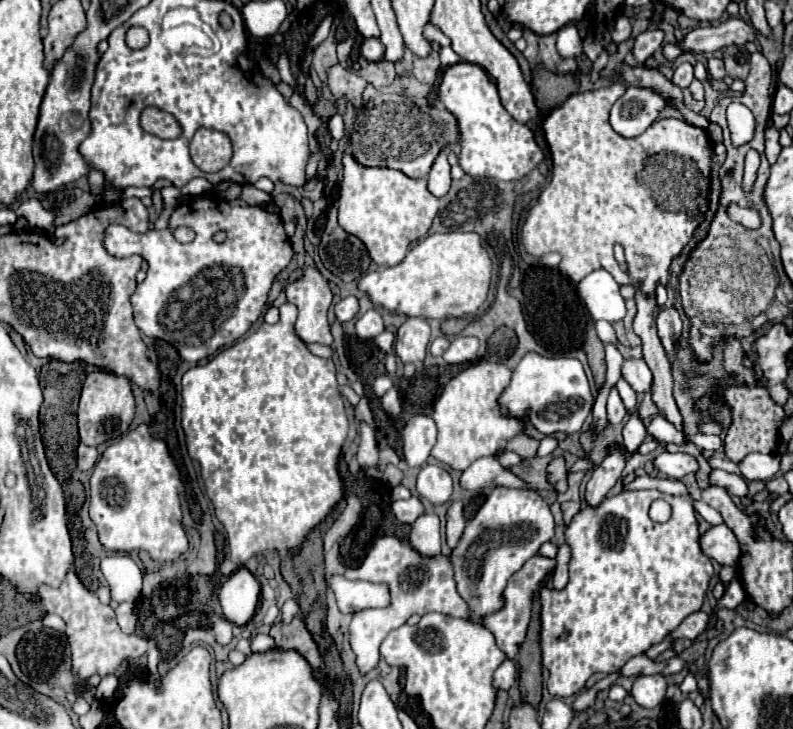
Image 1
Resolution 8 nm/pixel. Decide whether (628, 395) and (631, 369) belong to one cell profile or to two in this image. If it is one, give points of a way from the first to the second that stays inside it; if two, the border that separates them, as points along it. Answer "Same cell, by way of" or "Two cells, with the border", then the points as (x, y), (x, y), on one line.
Two cells, with the border (621, 377), (637, 393)

